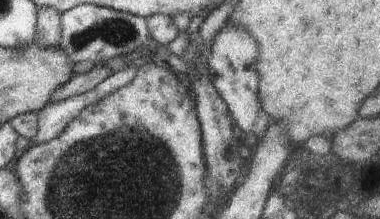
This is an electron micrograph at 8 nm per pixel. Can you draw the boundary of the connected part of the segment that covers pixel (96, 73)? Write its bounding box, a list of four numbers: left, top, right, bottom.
[49,64,111,104]

